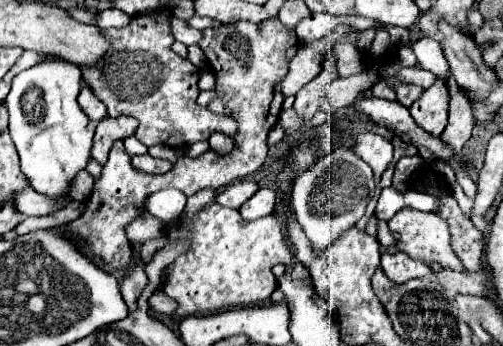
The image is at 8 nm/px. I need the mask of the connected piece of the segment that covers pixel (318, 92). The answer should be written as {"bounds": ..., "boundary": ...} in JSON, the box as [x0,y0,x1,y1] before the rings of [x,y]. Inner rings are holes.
{"bounds":[293,54,339,118],"boundary":[[[333,54],[333,56],[327,56],[325,62],[323,62],[321,74],[319,74],[315,80],[311,80],[309,84],[305,84],[305,86],[297,92],[293,106],[295,106],[295,110],[297,110],[303,118],[313,116],[315,110],[321,108],[321,102],[323,102],[323,98],[325,98],[327,86],[329,86],[335,78],[339,78],[337,64],[335,64],[335,62],[337,62],[337,56],[335,56],[335,54]]]}

